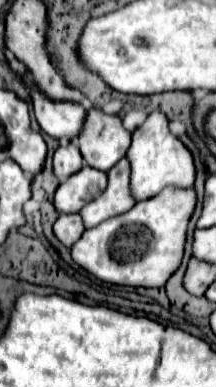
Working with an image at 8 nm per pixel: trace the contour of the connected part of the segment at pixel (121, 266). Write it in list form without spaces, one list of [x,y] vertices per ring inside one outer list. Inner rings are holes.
[[[165,188],[163,192],[159,192],[159,196],[137,202],[129,212],[109,218],[91,230],[85,230],[79,242],[75,242],[75,246],[71,248],[71,256],[79,266],[83,266],[87,272],[91,272],[103,282],[121,286],[161,288],[181,266],[187,224],[193,216],[195,204],[195,188]],[[127,224],[139,224],[139,228],[147,228],[147,232],[151,232],[151,248],[147,248],[147,252],[143,252],[139,260],[115,260],[115,256],[111,256],[111,236],[115,236],[119,228],[127,228]]]

